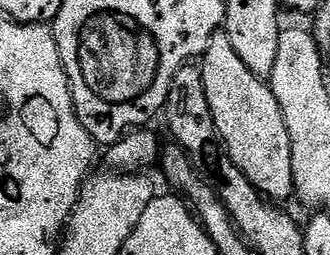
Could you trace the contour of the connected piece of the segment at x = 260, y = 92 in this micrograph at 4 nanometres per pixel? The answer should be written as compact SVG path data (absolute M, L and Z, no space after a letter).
M218 33L211 37L205 54L199 60L203 73L203 89L207 89L207 102L211 105L211 117L215 117L217 138L235 165L270 201L293 199L293 170L291 169L291 137L287 125L283 125L283 109L275 101L275 93L266 80L257 79L247 65L243 65L239 53L231 41Z

